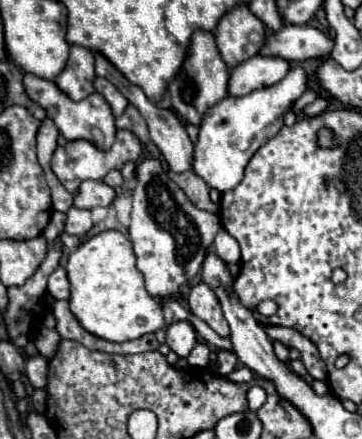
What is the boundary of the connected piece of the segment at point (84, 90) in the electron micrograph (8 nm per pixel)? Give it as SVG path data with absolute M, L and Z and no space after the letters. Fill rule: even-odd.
M72 45L66 69L54 79L56 85L74 101L80 101L94 93L94 55L90 49Z

